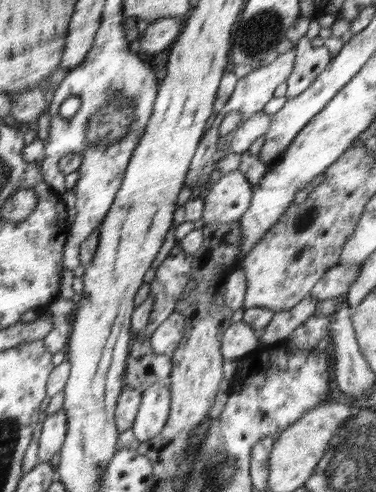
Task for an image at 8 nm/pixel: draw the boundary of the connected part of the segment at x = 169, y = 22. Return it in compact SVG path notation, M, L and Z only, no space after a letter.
M164 17L150 22L140 38L141 51L162 52L175 43L183 28L184 18Z

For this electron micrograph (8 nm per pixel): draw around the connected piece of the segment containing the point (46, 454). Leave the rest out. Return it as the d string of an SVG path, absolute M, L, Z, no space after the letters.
M64 409L48 415L44 420L38 444L38 460L50 462L54 454L63 447L67 433L67 418Z

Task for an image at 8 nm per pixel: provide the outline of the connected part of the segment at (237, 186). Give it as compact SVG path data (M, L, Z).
M238 169L217 175L210 189L202 195L204 209L201 219L206 225L238 221L248 210L253 195L253 187L253 184Z

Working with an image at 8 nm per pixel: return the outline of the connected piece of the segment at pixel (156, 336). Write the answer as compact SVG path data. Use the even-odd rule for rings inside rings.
M174 311L149 338L153 348L153 356L170 355L178 348L182 340L185 318Z

